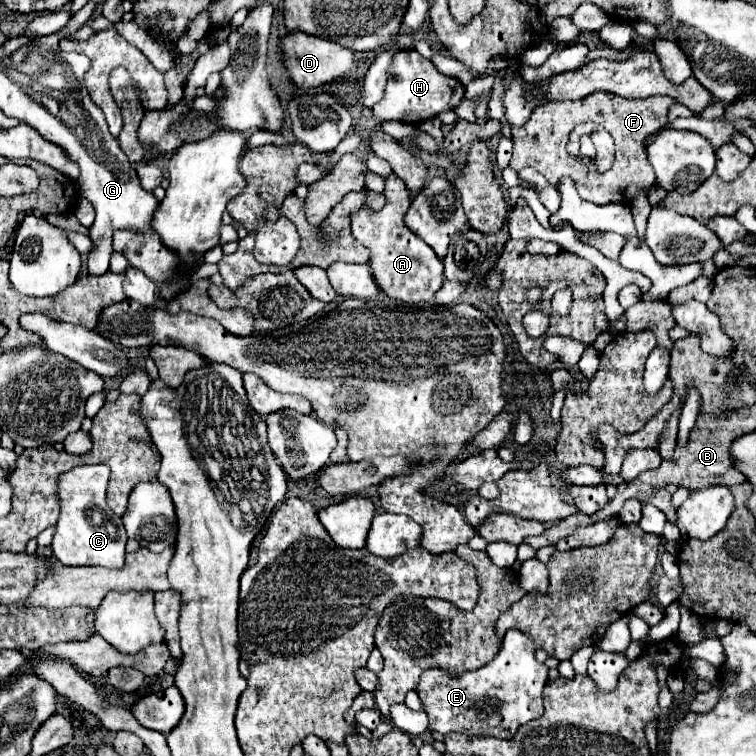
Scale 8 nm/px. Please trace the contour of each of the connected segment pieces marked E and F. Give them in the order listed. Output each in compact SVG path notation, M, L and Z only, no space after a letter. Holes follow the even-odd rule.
M509 629L493 661L461 677L445 675L441 669L427 671L419 681L419 697L427 705L429 729L441 735L465 733L497 739L513 739L517 729L543 715L543 689L547 665L535 659L535 643L519 629Z
M597 91L579 101L561 101L553 105L535 107L529 119L529 123L535 123L535 131L529 131L529 135L513 133L513 157L509 167L513 171L533 167L553 187L557 187L563 177L571 177L577 185L577 193L591 203L631 203L639 191L649 193L649 189L655 185L655 171L647 161L645 141L667 125L667 111L673 103L675 99L667 95L657 95L649 99L625 99L613 93ZM581 121L599 123L611 133L615 141L615 163L609 171L583 175L579 169L579 159L567 153L565 145L569 141L569 134Z

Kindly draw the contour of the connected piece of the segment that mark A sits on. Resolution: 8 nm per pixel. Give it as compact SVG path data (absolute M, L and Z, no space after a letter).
M389 175L385 179L383 195L387 197L387 203L381 211L361 209L353 213L351 217L353 237L357 237L357 241L361 241L367 249L371 249L369 265L373 269L373 277L377 277L377 283L389 297L401 299L405 303L429 301L445 281L443 261L403 223L403 217L411 205L411 195L403 185L403 181L395 175Z

